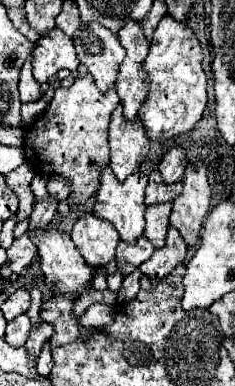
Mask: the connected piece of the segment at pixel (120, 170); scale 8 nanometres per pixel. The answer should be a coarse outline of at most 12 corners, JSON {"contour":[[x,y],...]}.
{"contour":[[120,105],[110,119],[110,165],[124,181],[150,141],[140,121],[126,125]]}

